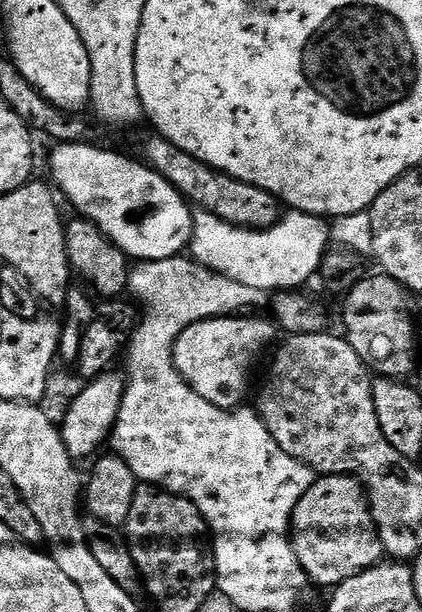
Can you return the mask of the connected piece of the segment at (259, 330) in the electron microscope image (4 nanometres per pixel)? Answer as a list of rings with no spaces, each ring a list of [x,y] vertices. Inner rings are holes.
[[[250,316],[200,320],[184,328],[174,345],[174,363],[182,379],[197,394],[204,396],[208,404],[216,404],[221,410],[235,411],[245,403],[242,401],[250,386],[254,361],[265,352],[276,331],[275,323],[269,317],[246,317]]]

